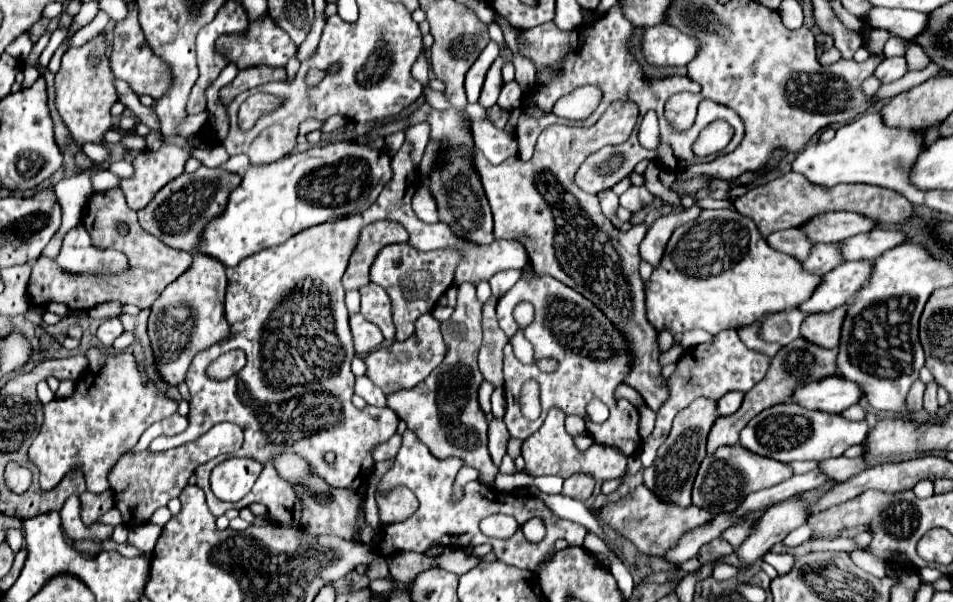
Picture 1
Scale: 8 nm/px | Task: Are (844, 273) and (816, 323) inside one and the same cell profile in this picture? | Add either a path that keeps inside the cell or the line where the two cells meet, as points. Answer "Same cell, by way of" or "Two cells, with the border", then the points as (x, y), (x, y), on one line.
Two cells, with the border (806, 315), (832, 312), (833, 310), (835, 310), (835, 308), (840, 308), (841, 306), (845, 307)

